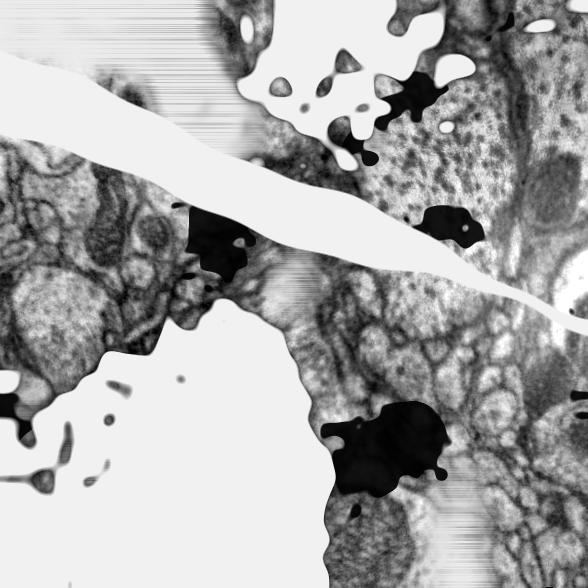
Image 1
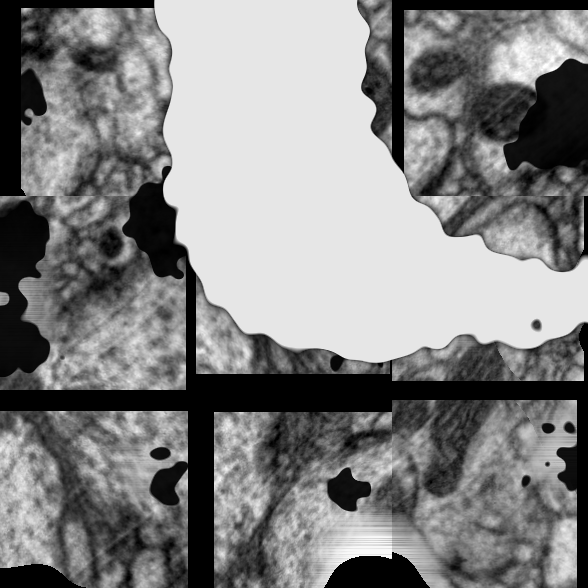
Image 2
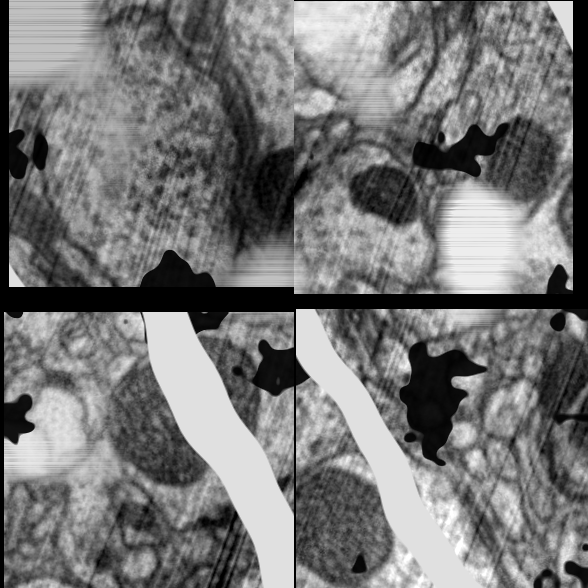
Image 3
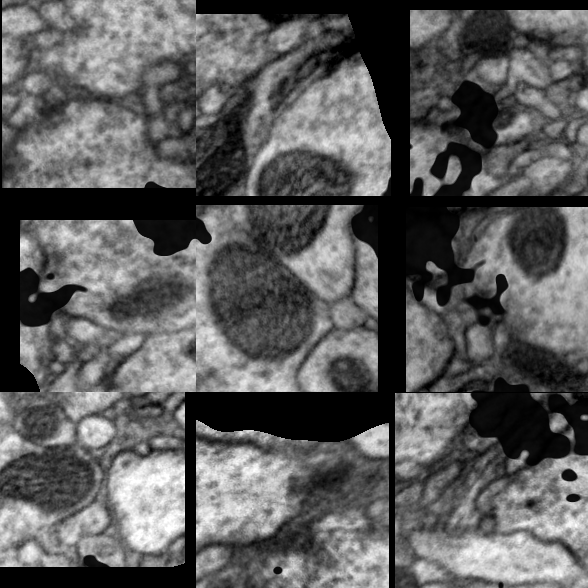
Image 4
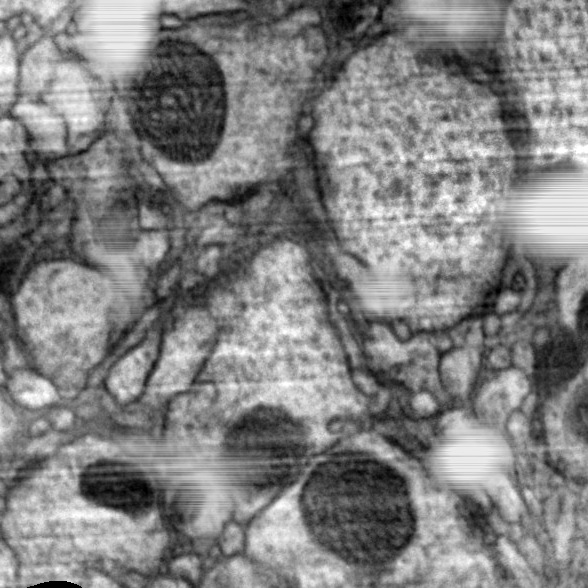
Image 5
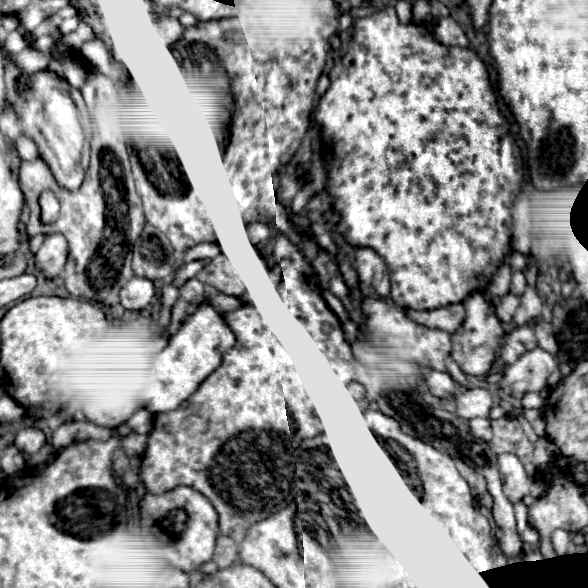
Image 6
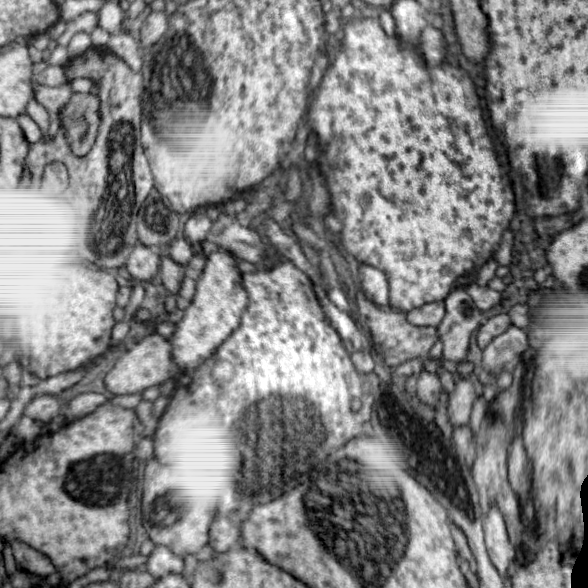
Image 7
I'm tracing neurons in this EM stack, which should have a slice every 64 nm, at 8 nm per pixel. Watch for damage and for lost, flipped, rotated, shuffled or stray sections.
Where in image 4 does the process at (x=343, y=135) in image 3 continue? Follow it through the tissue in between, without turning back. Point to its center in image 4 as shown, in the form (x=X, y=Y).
(x=479, y=343)

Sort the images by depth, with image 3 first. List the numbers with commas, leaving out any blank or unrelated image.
3, 5, 1, 6, 7, 2, 4

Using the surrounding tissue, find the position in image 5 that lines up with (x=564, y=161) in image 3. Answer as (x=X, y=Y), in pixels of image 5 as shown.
(x=308, y=447)

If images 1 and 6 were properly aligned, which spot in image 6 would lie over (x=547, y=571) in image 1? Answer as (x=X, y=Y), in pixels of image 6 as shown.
(x=546, y=530)

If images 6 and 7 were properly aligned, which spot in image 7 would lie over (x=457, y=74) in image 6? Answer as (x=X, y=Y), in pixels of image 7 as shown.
(x=450, y=90)

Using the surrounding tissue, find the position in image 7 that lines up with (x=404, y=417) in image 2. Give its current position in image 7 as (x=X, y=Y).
(x=160, y=214)

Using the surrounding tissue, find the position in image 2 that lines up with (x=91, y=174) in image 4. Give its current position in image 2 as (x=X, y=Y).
(x=317, y=535)

